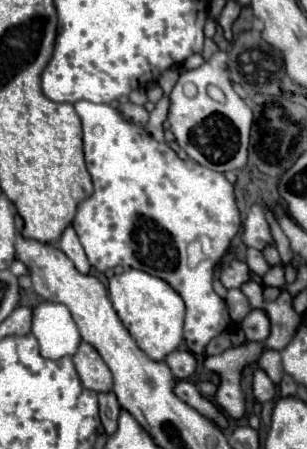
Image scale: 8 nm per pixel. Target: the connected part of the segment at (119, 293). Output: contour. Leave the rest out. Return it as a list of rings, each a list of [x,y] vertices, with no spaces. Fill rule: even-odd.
[[[127,270],[119,276],[115,274],[113,278],[109,278],[109,298],[123,326],[125,324],[139,348],[151,360],[163,360],[181,344],[185,304],[181,296],[161,278],[155,278],[143,270]]]

